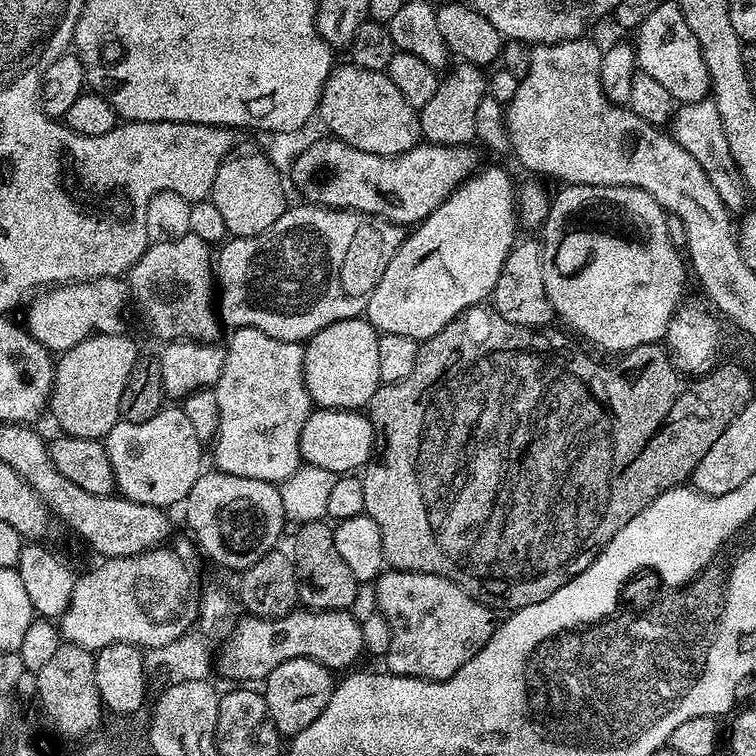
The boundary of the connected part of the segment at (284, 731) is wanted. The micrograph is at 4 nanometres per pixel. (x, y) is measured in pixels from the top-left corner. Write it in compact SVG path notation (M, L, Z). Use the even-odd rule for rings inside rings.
M290 658L290 662L282 662L282 666L274 666L270 675L262 681L264 701L268 707L268 716L280 732L281 737L297 736L322 710L326 710L326 702L330 702L334 687L333 673L310 658Z

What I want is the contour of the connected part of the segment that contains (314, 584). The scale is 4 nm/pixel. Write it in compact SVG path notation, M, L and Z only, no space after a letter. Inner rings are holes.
M324 520L301 524L290 555L296 565L296 576L300 580L298 594L299 603L305 609L314 612L342 612L351 609L358 582L346 562L338 555L334 547L333 525Z

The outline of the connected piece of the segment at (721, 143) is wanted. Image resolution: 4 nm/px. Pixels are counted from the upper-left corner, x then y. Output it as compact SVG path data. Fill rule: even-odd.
M707 96L700 101L683 103L673 115L670 134L688 154L693 155L702 170L706 171L706 176L710 178L710 186L718 190L718 198L722 198L729 213L743 213L750 203L748 188L744 185L740 168L734 162L733 155L730 154L729 142L726 141L717 104L711 97Z

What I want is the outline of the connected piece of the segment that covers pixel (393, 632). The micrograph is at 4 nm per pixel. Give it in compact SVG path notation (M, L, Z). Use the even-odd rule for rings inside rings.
M385 570L374 581L376 607L389 623L390 646L386 655L387 671L394 676L416 676L420 680L450 678L488 641L494 631L493 609L478 602L462 586L425 572L398 572Z

